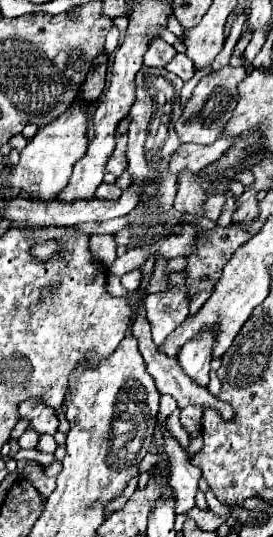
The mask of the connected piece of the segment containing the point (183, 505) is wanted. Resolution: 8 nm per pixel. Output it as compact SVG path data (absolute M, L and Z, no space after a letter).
M166 420L162 422L162 440L164 440L164 452L168 454L170 462L170 484L176 494L176 514L186 514L190 508L194 508L194 496L198 490L198 480L200 480L200 468L196 468L178 442L166 426Z

